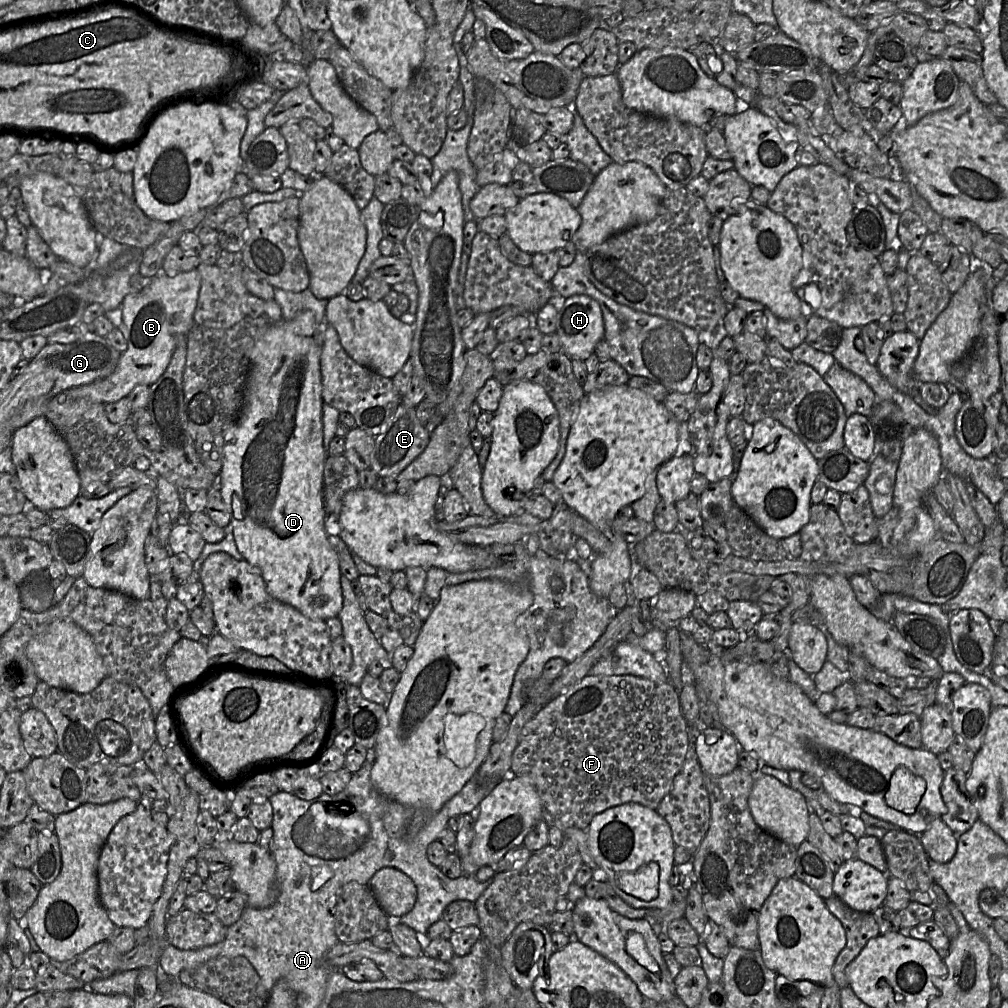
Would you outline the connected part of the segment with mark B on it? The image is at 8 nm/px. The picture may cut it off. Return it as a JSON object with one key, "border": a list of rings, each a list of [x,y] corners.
{"border":[[[197,269],[181,272],[173,277],[160,272],[152,277],[149,284],[142,290],[129,293],[121,304],[122,315],[120,318],[120,329],[127,341],[127,349],[121,353],[115,370],[107,378],[63,392],[66,392],[72,398],[85,398],[93,402],[106,404],[127,397],[137,385],[151,386],[155,383],[167,369],[178,345],[179,336],[186,336],[195,325],[193,315],[197,305],[200,285],[201,276]]]}

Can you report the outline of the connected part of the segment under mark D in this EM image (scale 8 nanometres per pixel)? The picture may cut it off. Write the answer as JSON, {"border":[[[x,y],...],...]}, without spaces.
{"border":[[[310,310],[300,312],[292,320],[270,322],[266,331],[255,342],[250,355],[250,368],[247,375],[243,406],[239,417],[229,429],[224,446],[223,464],[218,475],[218,484],[226,509],[230,514],[230,526],[238,551],[243,560],[261,570],[266,590],[274,599],[290,605],[305,617],[312,620],[324,620],[336,617],[343,607],[343,593],[341,588],[341,572],[339,558],[330,544],[328,533],[325,529],[326,512],[323,501],[323,472],[327,449],[323,438],[323,405],[322,380],[320,371],[320,356],[323,347],[322,325],[317,323],[315,315]]]}

